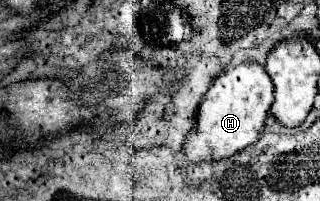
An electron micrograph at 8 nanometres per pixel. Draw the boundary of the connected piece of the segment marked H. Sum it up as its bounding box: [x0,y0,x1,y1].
[183,60,273,162]

